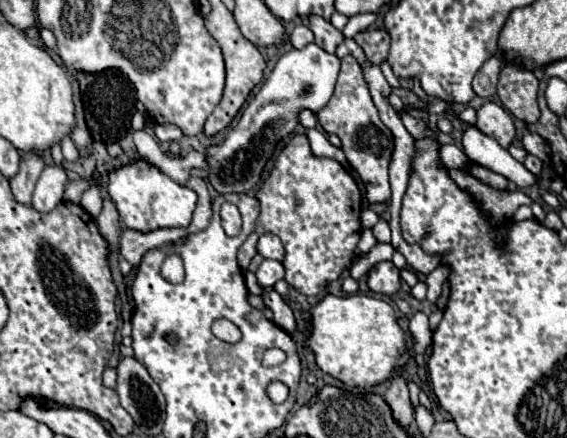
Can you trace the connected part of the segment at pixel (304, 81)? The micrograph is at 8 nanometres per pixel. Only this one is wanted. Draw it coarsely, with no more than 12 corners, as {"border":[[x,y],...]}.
{"border":[[281,55],[221,143],[205,151],[217,193],[247,193],[277,143],[331,99],[337,55]]}

